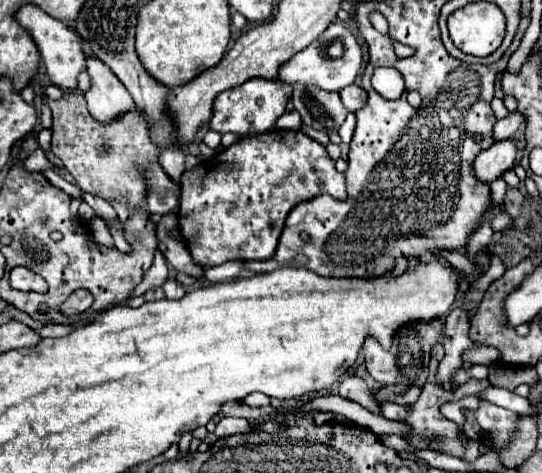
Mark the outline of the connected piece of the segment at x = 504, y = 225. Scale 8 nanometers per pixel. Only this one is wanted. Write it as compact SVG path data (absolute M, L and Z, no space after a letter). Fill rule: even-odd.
M503 212L503 214L497 214L497 216L491 220L491 226L493 226L495 232L505 232L511 222L513 222L511 216L509 216L507 212Z

